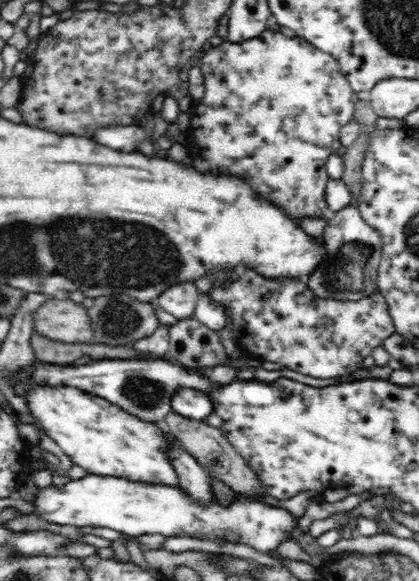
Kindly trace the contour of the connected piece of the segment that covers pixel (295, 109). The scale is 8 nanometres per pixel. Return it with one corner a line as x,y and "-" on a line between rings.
266,29
260,36
245,40
244,42
236,43
230,41
222,41
220,45
208,45
205,48
205,54
200,59
199,67
204,73
204,85
206,92
204,96
195,101
190,109
190,127
187,130
187,135
194,141
193,149
189,151
195,156
210,163
212,174
214,170
220,174
230,174
230,176
244,179
245,182
250,182
250,185
258,192
265,200
270,203
276,203
278,207
286,211
288,217
294,219
298,223
298,219
302,217
310,218
332,218
335,212
328,207
325,200
325,191
330,175
327,173
326,164
328,158
332,154
332,144
339,140
339,134
342,127
348,125
354,116
355,105
361,95
352,90
345,74
342,74
338,61
331,55
312,46
306,39
302,37
288,37
282,34
279,30

